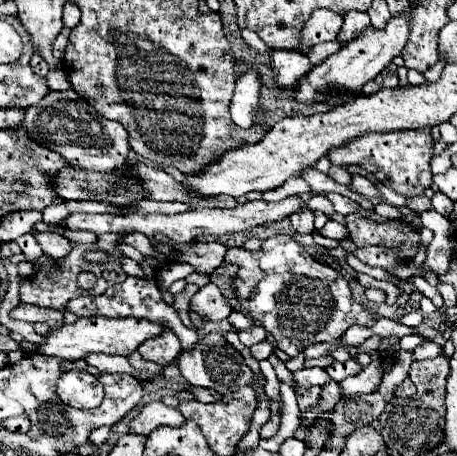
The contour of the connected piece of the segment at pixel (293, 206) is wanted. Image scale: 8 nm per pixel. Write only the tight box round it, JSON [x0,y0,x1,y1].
[67,196,305,242]

